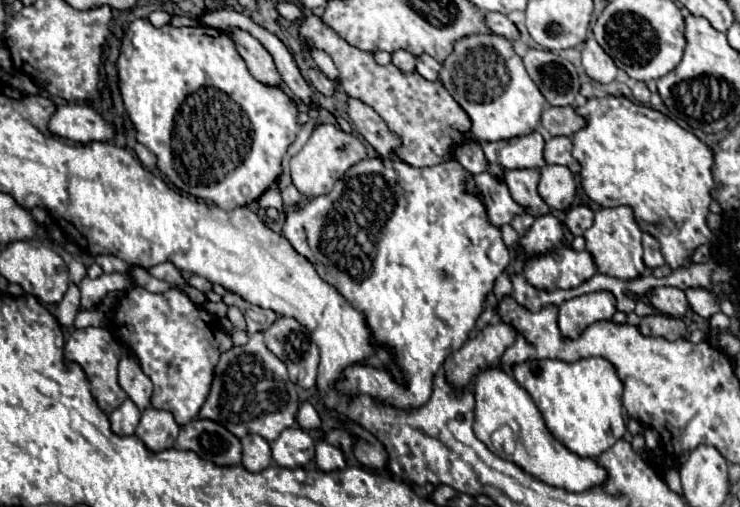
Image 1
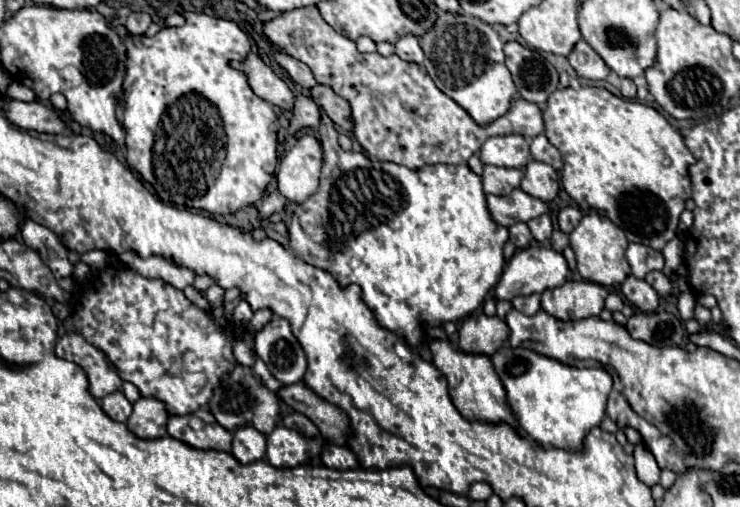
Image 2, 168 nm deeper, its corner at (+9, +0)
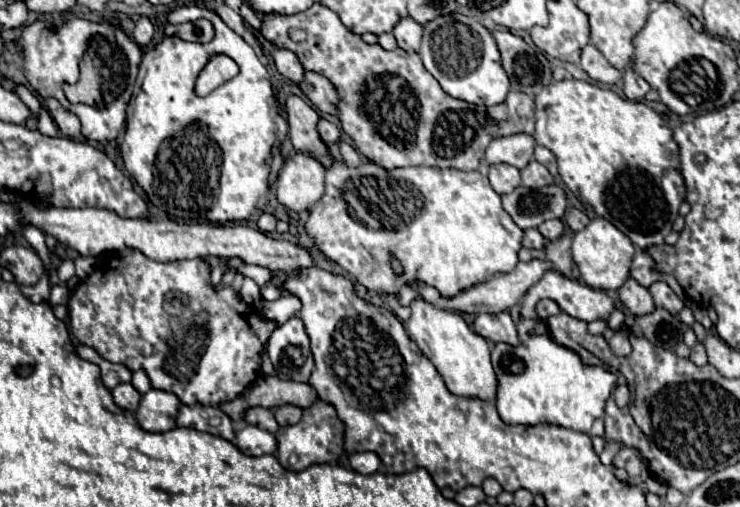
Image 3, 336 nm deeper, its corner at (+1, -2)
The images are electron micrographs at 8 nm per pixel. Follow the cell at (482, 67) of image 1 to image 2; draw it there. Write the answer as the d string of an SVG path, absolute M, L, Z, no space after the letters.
M440 12L434 26L420 36L420 46L424 50L422 64L434 84L458 102L478 124L490 124L508 112L516 86L504 64L504 44L490 24L468 14Z

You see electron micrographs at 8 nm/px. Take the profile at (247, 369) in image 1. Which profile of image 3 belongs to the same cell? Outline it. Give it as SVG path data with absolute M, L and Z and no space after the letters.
M254 406L252 410L246 410L244 422L260 426L260 428L272 432L272 434L278 430L278 422L274 418L274 412L270 408L262 408L262 406Z

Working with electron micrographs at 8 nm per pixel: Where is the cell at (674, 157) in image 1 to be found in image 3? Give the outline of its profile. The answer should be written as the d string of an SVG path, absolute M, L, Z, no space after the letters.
M562 80L562 82L554 82L544 86L544 90L536 96L536 130L534 130L534 138L538 144L546 146L548 150L552 150L556 154L558 160L558 172L562 176L562 182L574 192L580 194L582 200L586 204L590 204L594 208L594 212L602 218L606 218L608 222L612 222L620 232L624 232L638 248L648 250L648 246L662 246L664 238L672 232L672 226L676 222L678 208L680 204L686 200L686 186L684 186L684 178L680 174L680 150L672 138L672 130L670 126L660 118L660 114L656 114L650 106L646 106L644 102L634 102L634 100L622 100L616 92L608 90L608 88L600 88L596 84L590 82L582 82L582 80Z

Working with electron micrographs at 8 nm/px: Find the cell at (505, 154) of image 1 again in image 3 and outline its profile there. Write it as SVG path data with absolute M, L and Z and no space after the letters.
M530 134L496 138L486 150L486 160L488 164L510 164L522 170L534 158L534 146L536 140Z

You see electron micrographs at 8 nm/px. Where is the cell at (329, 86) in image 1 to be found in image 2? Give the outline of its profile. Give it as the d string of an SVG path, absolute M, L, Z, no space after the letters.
M274 52L274 60L288 72L288 76L296 82L296 84L300 84L302 88L312 88L314 84L316 84L316 80L314 80L314 76L312 76L312 72L310 72L310 68L304 64L304 62L300 62L300 60L294 60L292 56L288 56L286 52Z

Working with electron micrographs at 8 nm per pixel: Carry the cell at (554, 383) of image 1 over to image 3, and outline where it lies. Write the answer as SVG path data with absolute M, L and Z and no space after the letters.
M530 336L528 342L520 346L492 344L490 350L498 376L496 408L506 424L558 424L570 430L590 432L594 420L604 416L616 374L604 368L584 366L576 352L556 344L550 336Z

